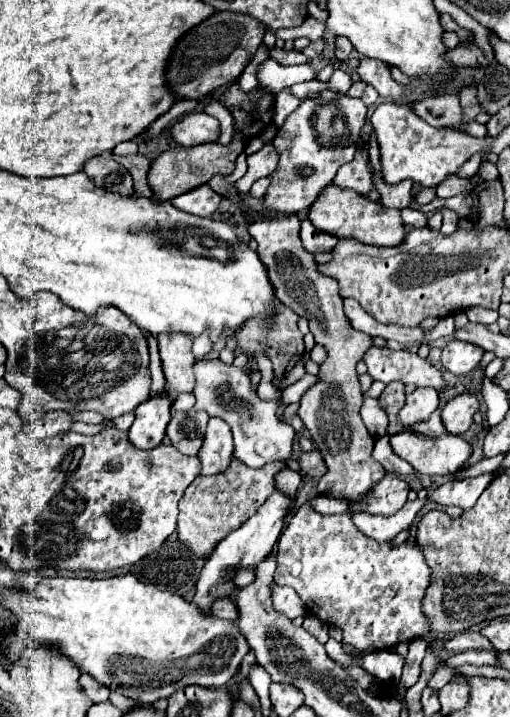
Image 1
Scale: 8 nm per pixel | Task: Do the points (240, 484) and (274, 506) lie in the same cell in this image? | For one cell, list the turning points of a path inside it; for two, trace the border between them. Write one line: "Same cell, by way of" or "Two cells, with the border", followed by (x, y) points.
Two cells, with the border (207, 558), (215, 550), (217, 543), (241, 527), (249, 517), (252, 517), (276, 488)

